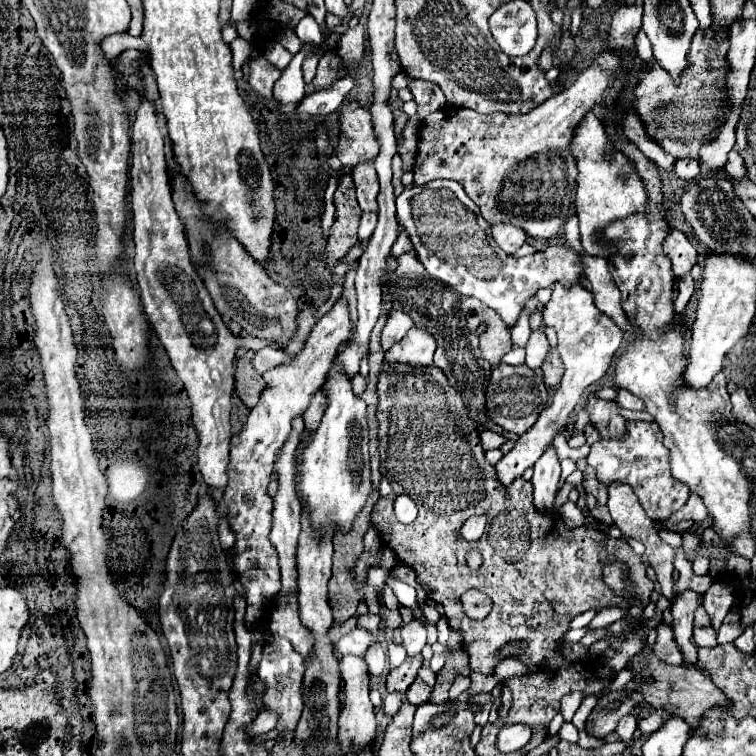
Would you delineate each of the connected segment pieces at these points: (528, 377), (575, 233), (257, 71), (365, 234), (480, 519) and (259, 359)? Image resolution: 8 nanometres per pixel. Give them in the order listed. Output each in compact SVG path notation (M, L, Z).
M507 364L493 366L489 390L487 390L487 410L489 410L491 420L497 422L503 430L513 432L513 434L523 434L525 430L529 430L537 422L541 410L547 404L549 404L547 386L525 364L521 364L521 366L507 366Z
M569 216L567 224L565 224L565 238L567 238L569 246L577 248L577 250L583 254L583 248L581 248L581 238L579 238L579 226L577 226L577 216Z
M257 56L257 60L251 60L249 64L251 64L251 74L249 74L247 82L251 84L251 88L255 92L259 92L259 96L275 102L277 108L281 108L281 104L273 96L273 84L279 80L283 70L279 70L275 64L265 60L265 56Z
M363 212L361 222L359 222L359 238L367 242L373 234L375 226L377 226L377 212Z
M481 514L481 516L471 516L463 528L461 528L461 538L467 540L467 542L475 542L481 538L483 530L485 530L485 524L487 524L487 514Z
M265 346L265 348L261 348L261 350L257 350L255 352L255 358L253 358L253 366L255 366L255 370L257 372L265 372L265 370L271 370L271 368L275 368L275 366L279 366L279 364L289 364L291 362L291 358L287 358L281 350L277 350L277 348L271 348L271 346Z

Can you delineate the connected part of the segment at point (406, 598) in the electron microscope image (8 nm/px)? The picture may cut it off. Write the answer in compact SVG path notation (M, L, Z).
M387 576L387 584L393 588L399 604L409 606L411 610L423 610L423 606L421 606L419 600L417 600L417 594L415 594L415 588L413 588L413 586L403 584L403 582L399 582L399 580L391 578L391 576Z

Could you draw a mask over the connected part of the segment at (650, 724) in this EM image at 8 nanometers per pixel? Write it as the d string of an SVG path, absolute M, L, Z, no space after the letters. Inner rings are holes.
M649 714L647 718L643 718L641 722L639 722L639 728L641 728L641 732L647 732L647 734L651 734L651 732L655 732L655 730L659 730L661 726L663 726L663 716L657 716L657 714Z

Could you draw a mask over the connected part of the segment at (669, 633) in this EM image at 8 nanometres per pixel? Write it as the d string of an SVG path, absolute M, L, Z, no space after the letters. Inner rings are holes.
M659 624L657 626L659 630L659 636L657 636L657 644L653 646L655 654L665 662L665 664L671 664L671 666L681 666L683 664L683 656L681 656L681 650L673 638L673 630L671 626L667 624Z

